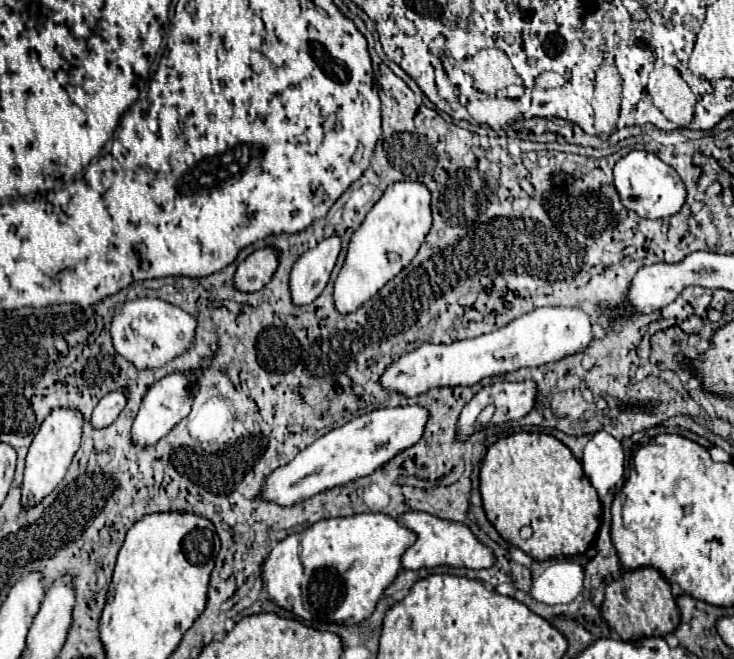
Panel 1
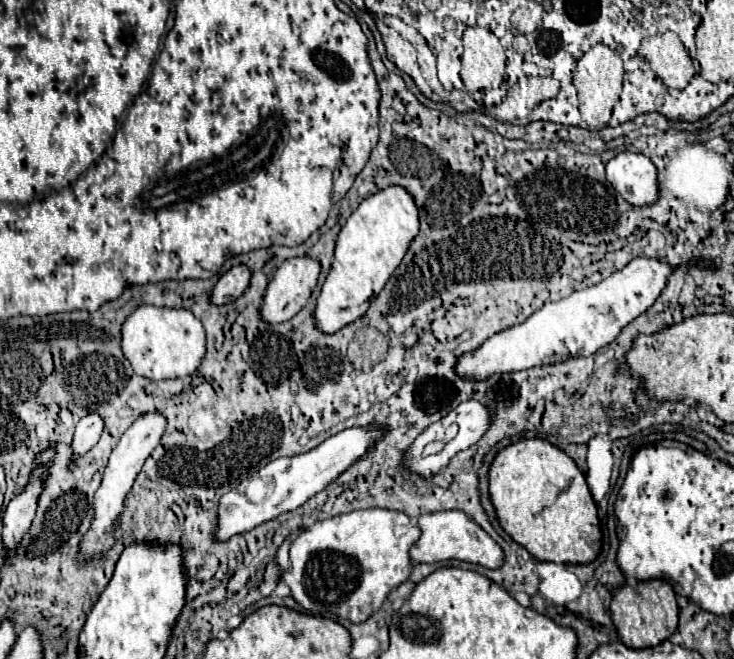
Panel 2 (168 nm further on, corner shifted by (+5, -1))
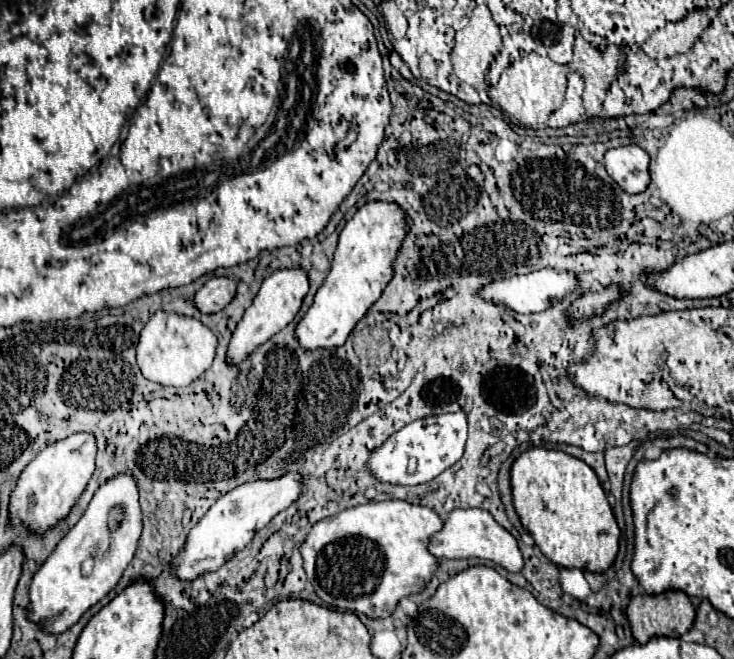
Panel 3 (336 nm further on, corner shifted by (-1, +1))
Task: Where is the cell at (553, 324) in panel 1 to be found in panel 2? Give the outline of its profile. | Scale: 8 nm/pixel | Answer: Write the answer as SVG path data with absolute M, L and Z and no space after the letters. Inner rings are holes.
M637 257L625 269L615 271L601 283L573 291L561 301L545 303L525 323L493 335L475 353L463 355L455 369L463 377L473 377L479 381L493 373L521 371L535 365L561 363L577 355L593 355L597 349L611 343L627 323L653 305L667 285L669 273L671 267L667 263Z

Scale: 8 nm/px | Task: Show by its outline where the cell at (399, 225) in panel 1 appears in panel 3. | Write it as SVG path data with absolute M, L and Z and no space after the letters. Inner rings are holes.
M369 201L357 209L339 233L339 245L327 279L319 287L313 305L297 325L295 333L305 349L329 349L345 343L357 321L365 317L367 309L389 285L397 253L407 231L407 213L397 203Z

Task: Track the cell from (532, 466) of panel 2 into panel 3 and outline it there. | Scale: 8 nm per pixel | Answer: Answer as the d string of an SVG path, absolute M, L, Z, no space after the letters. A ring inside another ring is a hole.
M531 447L511 465L511 493L523 527L551 563L597 573L611 567L619 549L619 527L587 463L557 449Z

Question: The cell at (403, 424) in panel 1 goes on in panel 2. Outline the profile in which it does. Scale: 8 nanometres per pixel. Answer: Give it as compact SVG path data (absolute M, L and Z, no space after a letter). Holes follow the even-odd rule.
M351 427L331 439L323 441L317 449L295 457L281 457L271 461L267 467L251 473L235 489L219 499L217 507L217 527L213 531L215 541L229 541L233 535L255 529L257 525L279 517L281 513L301 507L309 497L325 489L337 475L341 475L349 465L363 457L371 443L379 439L381 433L371 427Z

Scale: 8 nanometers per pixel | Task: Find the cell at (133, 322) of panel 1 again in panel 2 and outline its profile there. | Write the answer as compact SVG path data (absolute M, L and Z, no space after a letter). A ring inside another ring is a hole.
M141 305L123 323L123 355L131 363L133 371L151 381L179 379L191 375L205 357L205 329L191 311L185 309L161 309L155 305Z

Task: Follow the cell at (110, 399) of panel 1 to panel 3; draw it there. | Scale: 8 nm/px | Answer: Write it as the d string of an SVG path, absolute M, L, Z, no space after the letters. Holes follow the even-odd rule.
M75 433L55 445L49 445L27 465L11 495L11 523L27 523L33 533L45 533L59 519L67 517L77 497L87 487L95 469L97 441L93 433Z

